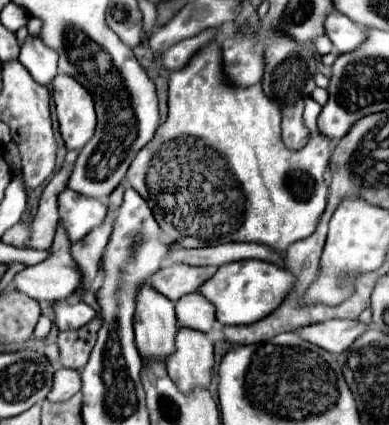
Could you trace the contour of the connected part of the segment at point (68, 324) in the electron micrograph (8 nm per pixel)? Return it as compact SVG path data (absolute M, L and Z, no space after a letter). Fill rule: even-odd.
M83 301L55 303L55 315L57 315L55 325L59 327L59 331L63 331L63 329L81 329L97 315L97 311Z

